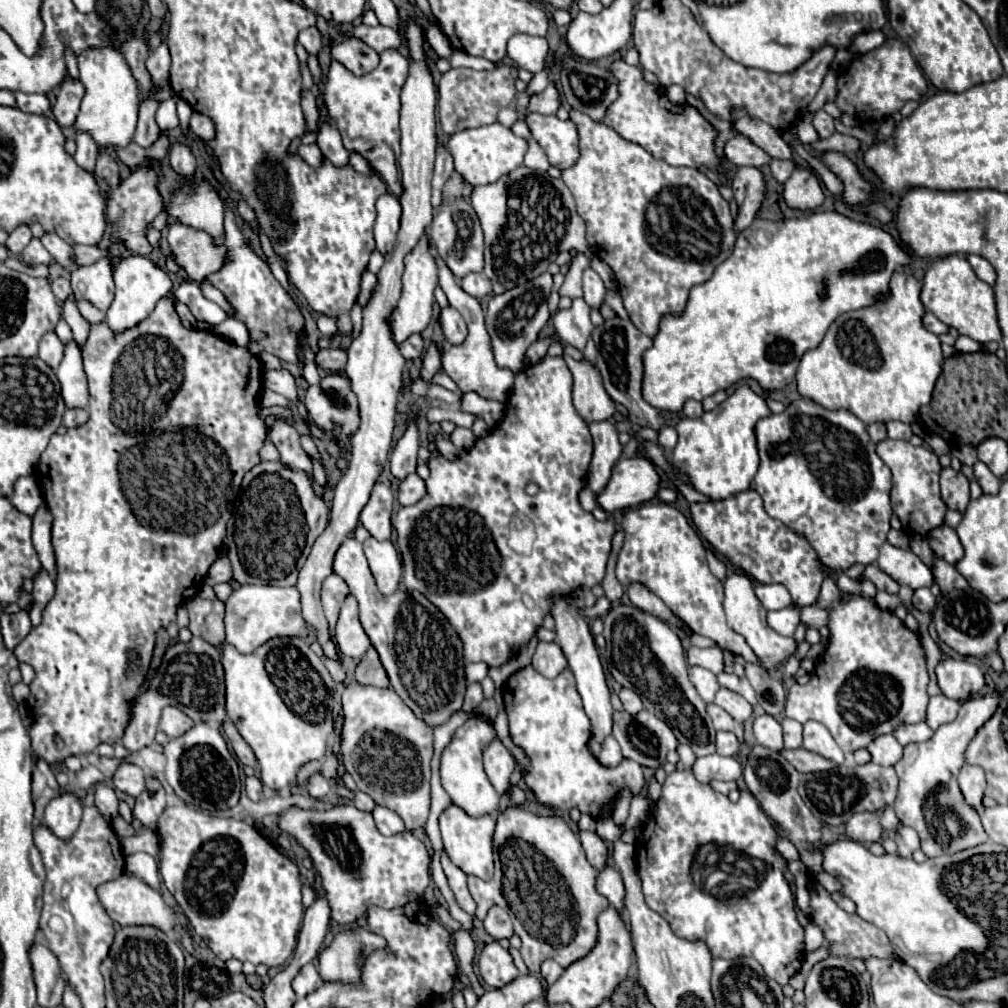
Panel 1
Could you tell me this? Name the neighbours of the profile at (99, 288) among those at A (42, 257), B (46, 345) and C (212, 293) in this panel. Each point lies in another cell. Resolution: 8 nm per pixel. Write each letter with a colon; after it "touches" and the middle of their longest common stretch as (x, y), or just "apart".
A: apart
B: apart
C: apart

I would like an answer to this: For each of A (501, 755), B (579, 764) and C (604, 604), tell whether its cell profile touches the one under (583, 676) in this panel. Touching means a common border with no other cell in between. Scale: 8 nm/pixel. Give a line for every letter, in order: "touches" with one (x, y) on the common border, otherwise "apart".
A: apart
B: touches (581, 701)
C: touches (583, 615)

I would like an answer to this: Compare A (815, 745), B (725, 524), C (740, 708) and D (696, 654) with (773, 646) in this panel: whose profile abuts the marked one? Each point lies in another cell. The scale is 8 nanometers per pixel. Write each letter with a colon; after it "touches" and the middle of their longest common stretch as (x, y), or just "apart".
A: apart
B: touches (746, 573)
C: apart
D: apart

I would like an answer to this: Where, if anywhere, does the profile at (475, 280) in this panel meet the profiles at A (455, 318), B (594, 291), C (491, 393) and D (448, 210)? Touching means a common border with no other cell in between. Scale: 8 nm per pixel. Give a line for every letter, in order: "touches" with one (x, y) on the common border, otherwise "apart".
A: apart
B: apart
C: touches (468, 293)
D: touches (470, 272)

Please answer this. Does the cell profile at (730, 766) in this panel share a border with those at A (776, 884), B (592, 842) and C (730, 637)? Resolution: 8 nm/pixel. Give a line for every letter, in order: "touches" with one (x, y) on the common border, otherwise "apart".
A: touches (697, 779)
B: apart
C: apart

